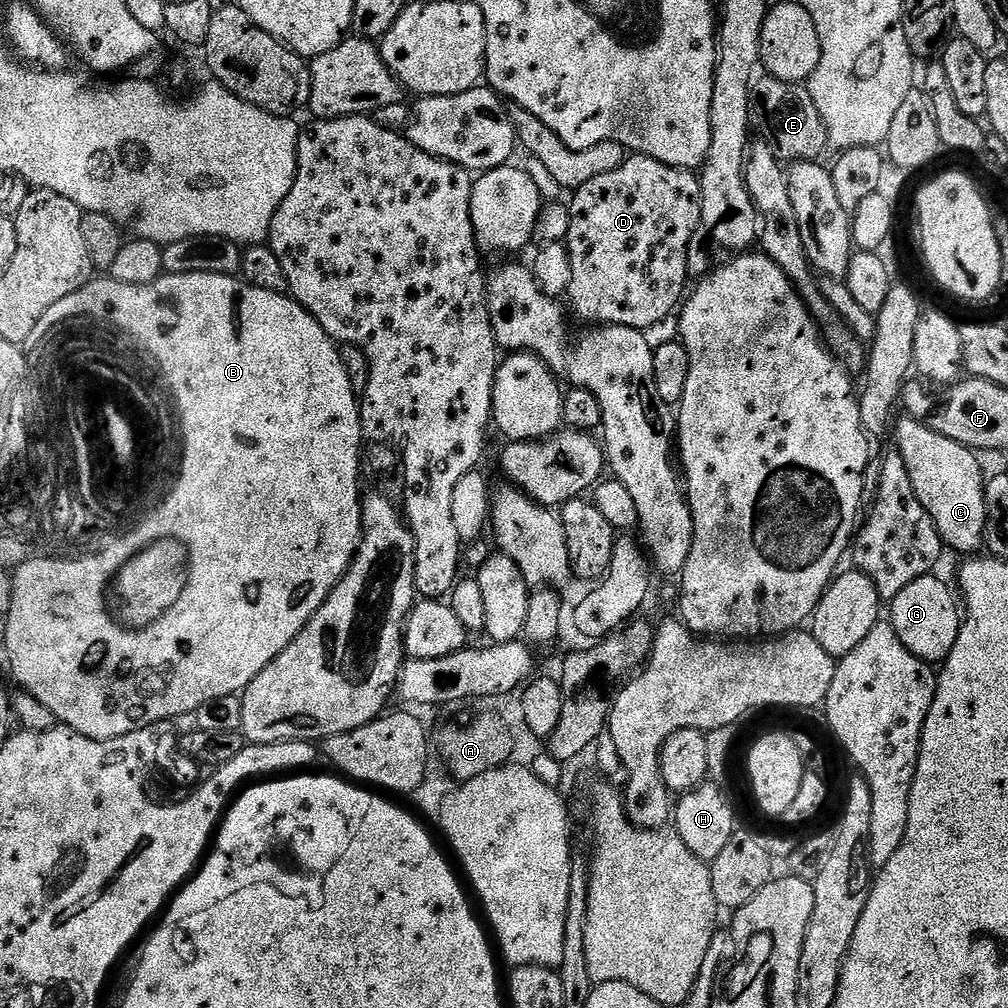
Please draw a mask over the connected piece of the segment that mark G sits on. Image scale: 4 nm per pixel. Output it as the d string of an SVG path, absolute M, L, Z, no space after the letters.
M929 574L910 582L890 601L890 622L898 638L902 638L902 646L906 646L906 650L910 650L914 658L922 658L933 666L943 665L950 650L954 650L954 642L958 642L962 608L958 603L957 593L953 589L952 592L946 581L939 580L936 574Z

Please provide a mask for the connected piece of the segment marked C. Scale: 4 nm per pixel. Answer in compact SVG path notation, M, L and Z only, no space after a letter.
M897 419L894 424L894 448L902 462L906 462L906 471L910 473L910 482L914 482L918 502L922 502L926 514L934 518L934 526L944 540L945 549L953 548L961 556L979 553L984 548L986 530L986 472L980 469L981 457L966 445L930 430L930 426L921 420L903 419Z

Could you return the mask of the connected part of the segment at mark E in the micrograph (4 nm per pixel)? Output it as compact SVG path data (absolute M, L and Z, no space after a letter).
M764 74L751 85L751 90L750 108L755 131L760 131L759 135L774 150L778 159L781 162L819 161L824 148L829 147L828 131L822 122L822 114L818 114L818 106L814 106L814 98L810 98L807 87L804 84L782 82L778 78Z

